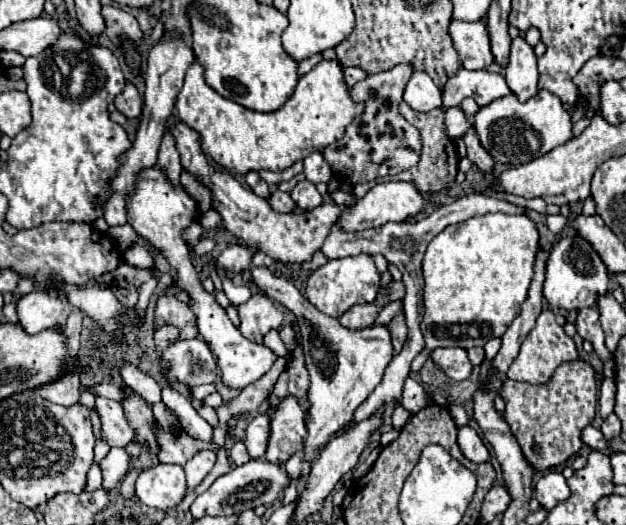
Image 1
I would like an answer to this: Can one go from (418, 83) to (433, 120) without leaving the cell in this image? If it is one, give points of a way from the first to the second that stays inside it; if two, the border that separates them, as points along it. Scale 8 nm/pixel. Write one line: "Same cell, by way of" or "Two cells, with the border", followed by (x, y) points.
Two cells, with the border (403, 100), (410, 107), (412, 107), (414, 111), (424, 113), (427, 113), (432, 109), (437, 109), (438, 107), (441, 107)

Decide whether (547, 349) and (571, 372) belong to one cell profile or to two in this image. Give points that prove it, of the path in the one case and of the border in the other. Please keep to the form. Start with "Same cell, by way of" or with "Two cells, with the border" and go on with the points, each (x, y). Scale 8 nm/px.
Two cells, with the border (507, 378), (537, 386), (545, 385), (554, 376), (556, 369), (560, 365), (577, 361), (581, 356)

